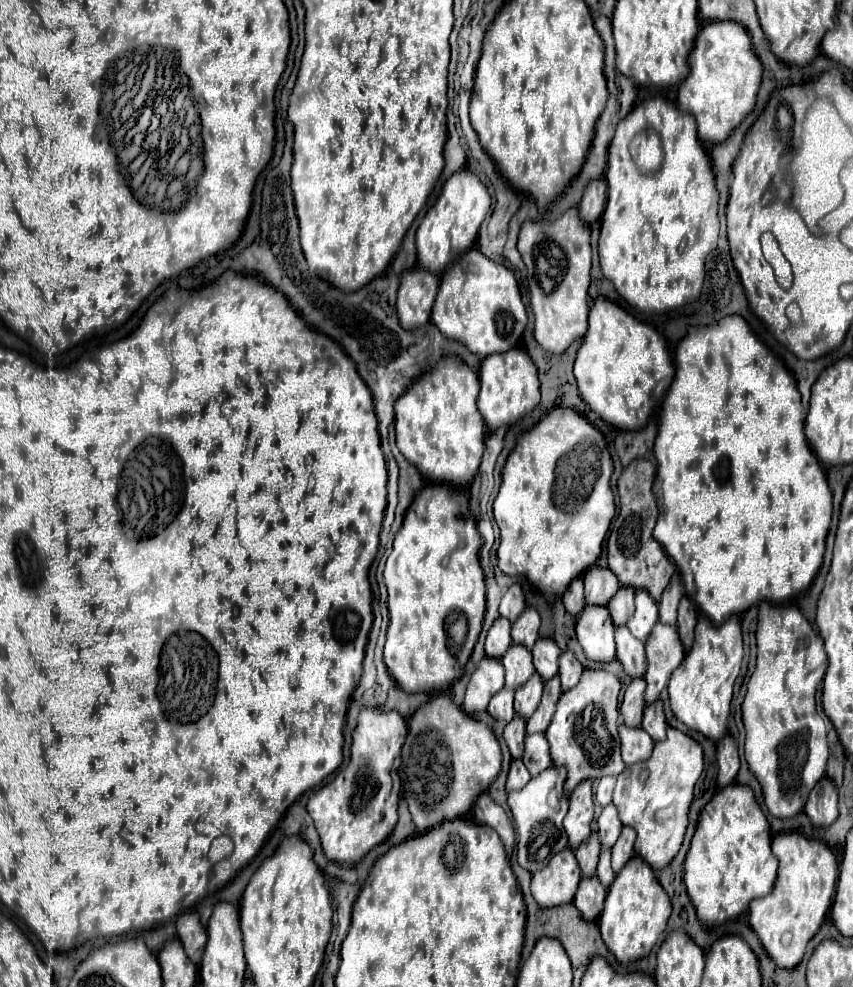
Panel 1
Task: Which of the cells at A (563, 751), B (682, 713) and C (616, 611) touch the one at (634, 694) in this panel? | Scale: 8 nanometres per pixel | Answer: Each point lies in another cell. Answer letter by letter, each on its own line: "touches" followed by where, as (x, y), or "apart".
A: touches (619, 713)
B: apart
C: apart

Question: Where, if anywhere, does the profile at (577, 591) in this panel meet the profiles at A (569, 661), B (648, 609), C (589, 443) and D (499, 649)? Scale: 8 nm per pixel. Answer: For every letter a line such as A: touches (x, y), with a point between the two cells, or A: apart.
A: apart
B: apart
C: touches (568, 586)
D: apart

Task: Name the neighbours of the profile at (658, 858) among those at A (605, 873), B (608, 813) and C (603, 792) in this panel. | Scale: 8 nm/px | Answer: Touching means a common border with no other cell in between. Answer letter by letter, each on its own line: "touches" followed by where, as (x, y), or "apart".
A: apart
B: touches (618, 813)
C: touches (613, 789)

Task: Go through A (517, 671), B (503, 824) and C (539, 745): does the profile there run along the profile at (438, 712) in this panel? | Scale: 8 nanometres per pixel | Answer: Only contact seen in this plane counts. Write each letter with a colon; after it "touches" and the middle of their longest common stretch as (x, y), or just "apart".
A: apart
B: touches (476, 800)
C: apart

